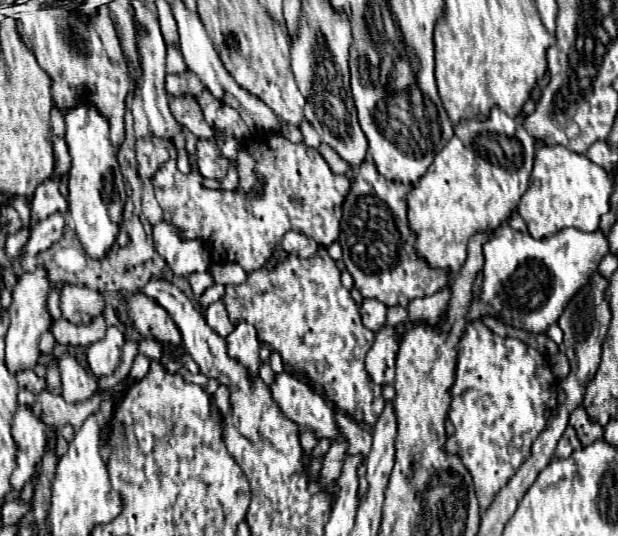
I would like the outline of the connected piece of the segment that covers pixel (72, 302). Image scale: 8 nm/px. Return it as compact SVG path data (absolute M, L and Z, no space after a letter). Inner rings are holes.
M64 286L60 294L62 316L72 324L90 324L104 312L104 296L88 286Z

